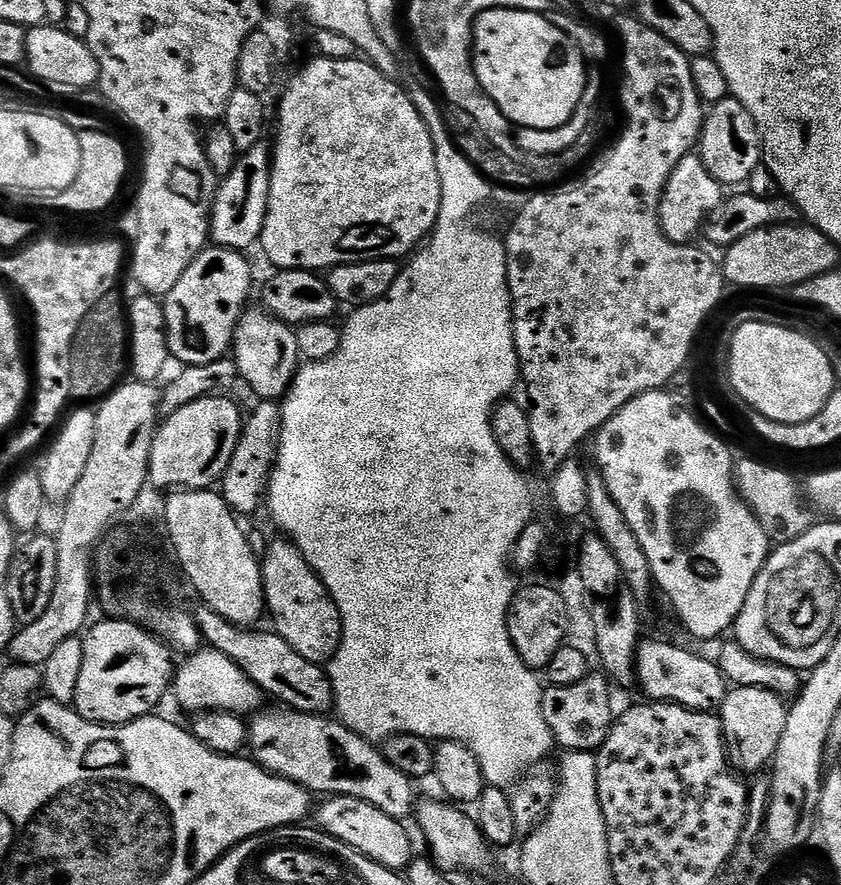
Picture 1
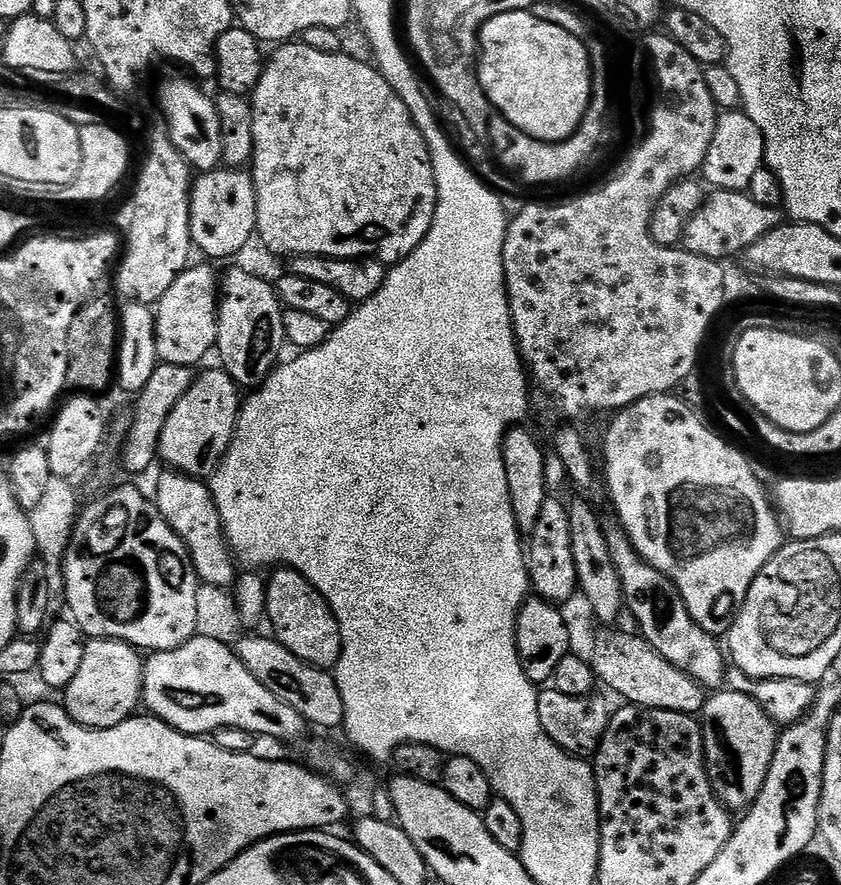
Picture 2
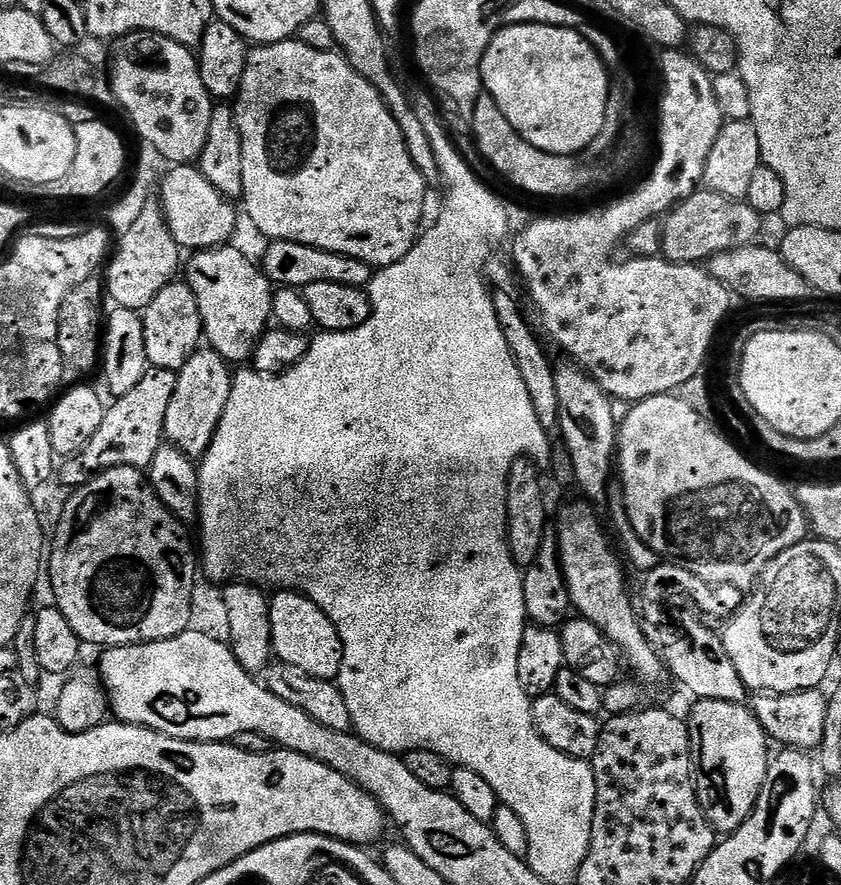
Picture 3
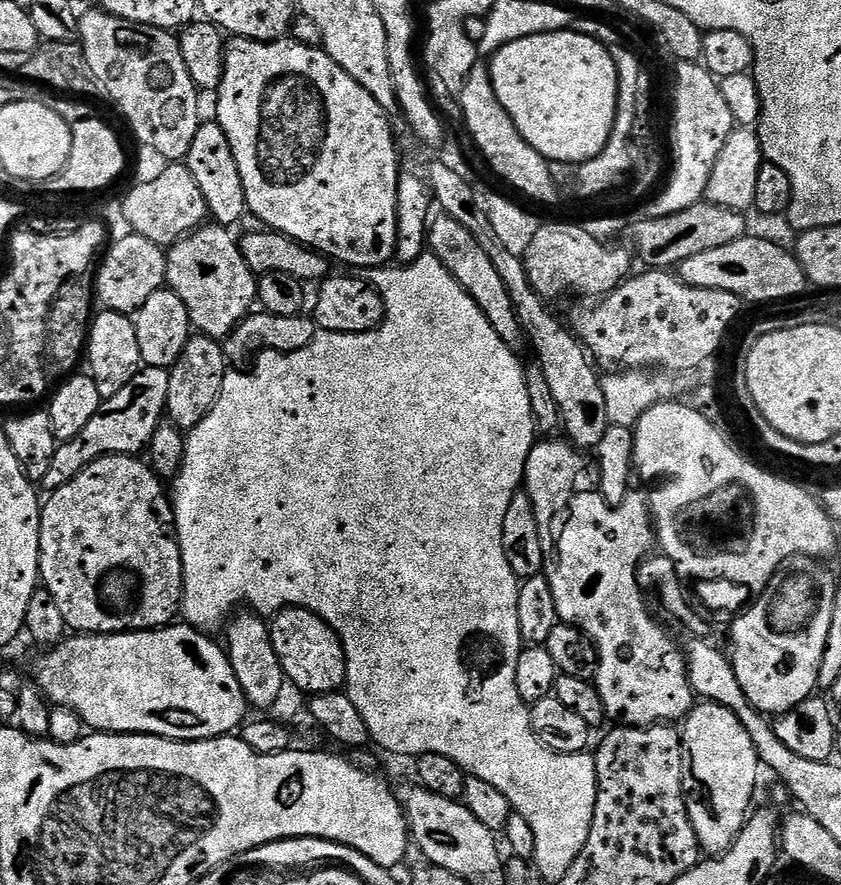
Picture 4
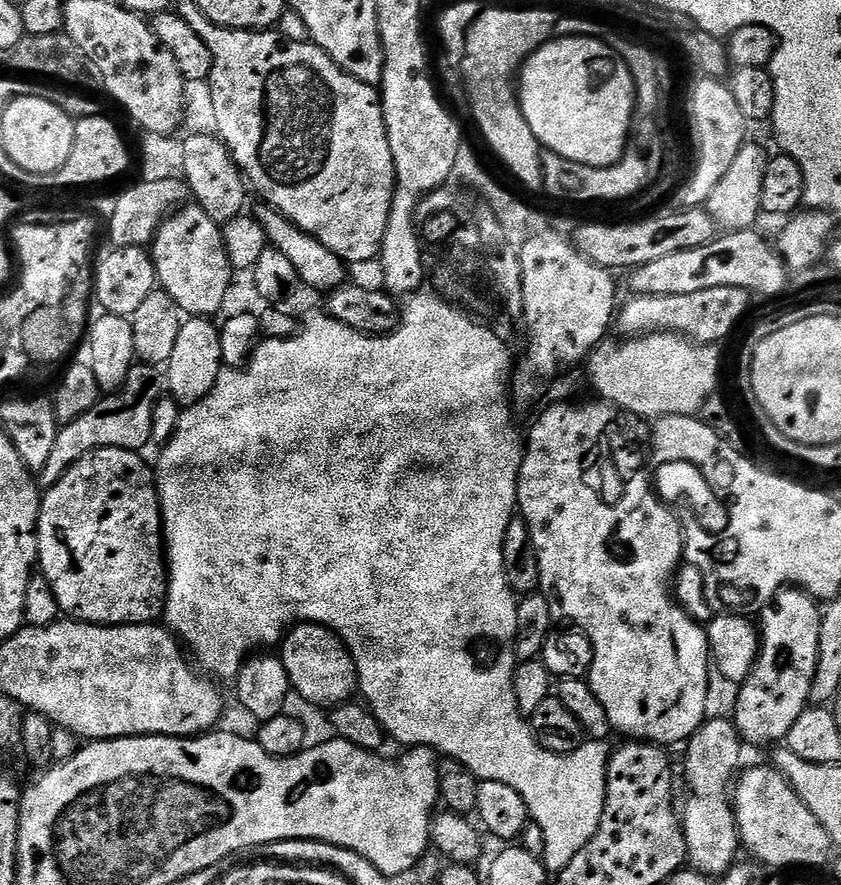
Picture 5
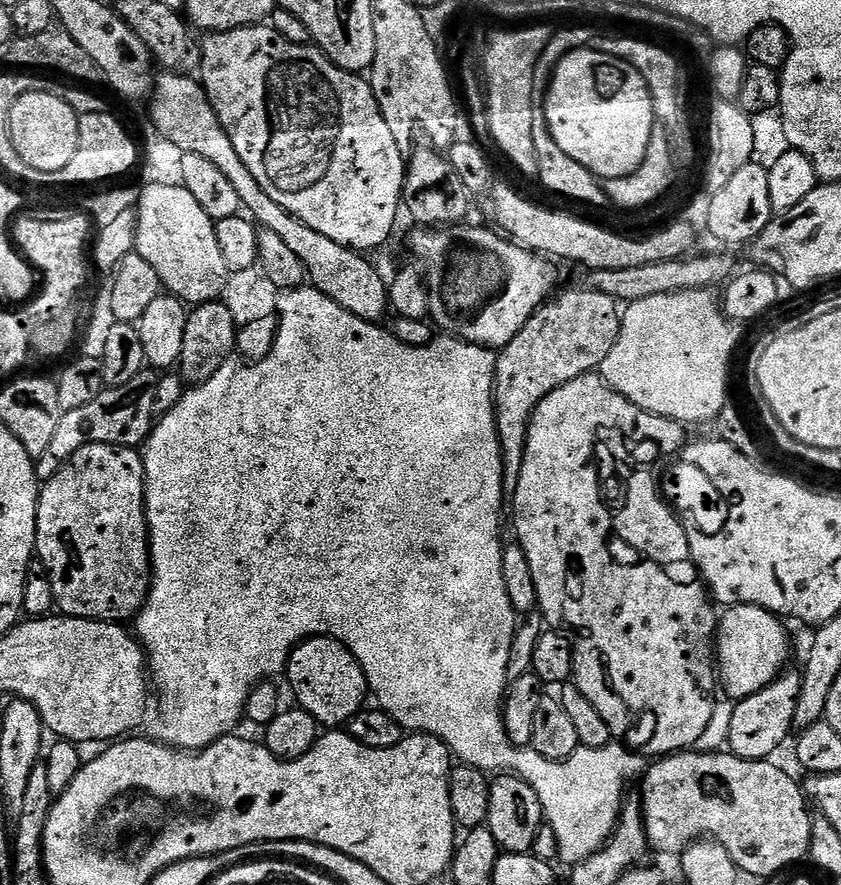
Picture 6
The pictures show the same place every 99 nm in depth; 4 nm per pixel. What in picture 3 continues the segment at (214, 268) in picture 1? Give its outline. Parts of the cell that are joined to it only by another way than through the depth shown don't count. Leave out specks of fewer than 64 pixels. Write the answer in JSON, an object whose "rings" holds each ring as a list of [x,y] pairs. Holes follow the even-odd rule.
{"rings":[[[173,282],[165,286],[158,298],[154,298],[154,302],[150,302],[150,306],[144,309],[142,315],[146,334],[146,358],[151,367],[176,372],[201,347],[204,327],[198,298],[186,282]]]}

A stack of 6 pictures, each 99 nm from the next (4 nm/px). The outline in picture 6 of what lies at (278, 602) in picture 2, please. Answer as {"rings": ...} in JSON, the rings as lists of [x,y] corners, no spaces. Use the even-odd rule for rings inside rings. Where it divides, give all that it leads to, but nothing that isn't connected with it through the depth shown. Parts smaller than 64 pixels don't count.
{"rings":[[[312,636],[303,640],[288,655],[286,679],[296,695],[297,705],[305,708],[317,724],[328,730],[347,725],[354,714],[362,711],[366,704],[364,699],[370,696],[366,674],[362,666],[358,666],[354,654],[350,654],[342,642],[329,636]]]}

